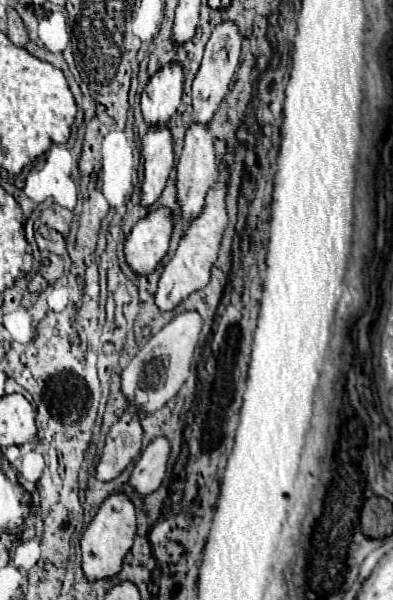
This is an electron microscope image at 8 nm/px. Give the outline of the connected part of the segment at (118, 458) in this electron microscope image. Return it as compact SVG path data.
M127 408L125 414L111 426L101 460L95 468L95 478L99 482L109 482L117 478L135 456L141 452L141 424L135 408Z

